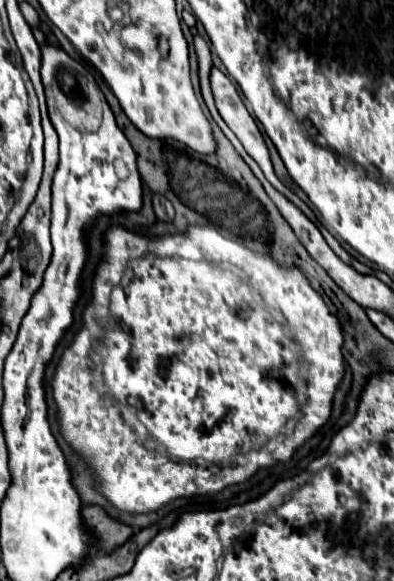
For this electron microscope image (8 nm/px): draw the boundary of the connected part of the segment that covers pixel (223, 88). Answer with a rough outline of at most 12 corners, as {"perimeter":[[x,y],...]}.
{"perimeter":[[211,70],[215,104],[265,178],[309,220],[319,220],[273,172],[265,140],[237,88]]}

